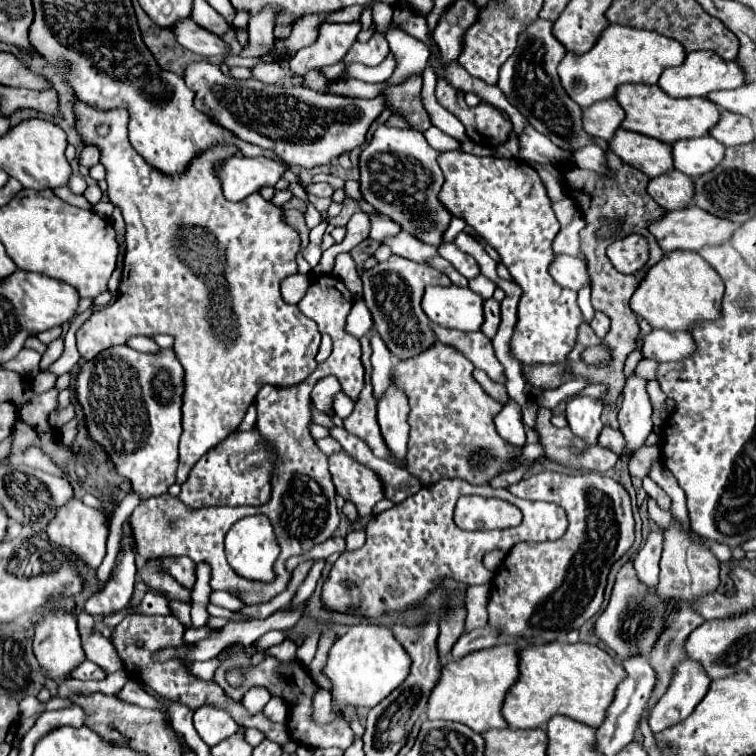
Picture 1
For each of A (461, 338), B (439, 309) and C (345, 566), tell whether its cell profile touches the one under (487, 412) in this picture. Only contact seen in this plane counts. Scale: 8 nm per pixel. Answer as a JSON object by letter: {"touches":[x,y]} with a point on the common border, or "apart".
{"A":{"touches":[458,351]},"B":"apart","C":{"touches":[457,478]}}

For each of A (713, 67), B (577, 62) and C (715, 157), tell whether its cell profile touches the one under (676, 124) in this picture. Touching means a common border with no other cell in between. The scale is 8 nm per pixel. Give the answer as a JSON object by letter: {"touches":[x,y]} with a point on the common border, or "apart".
{"A":{"touches":[678,97]},"B":{"touches":[631,83]},"C":{"touches":[690,138]}}

